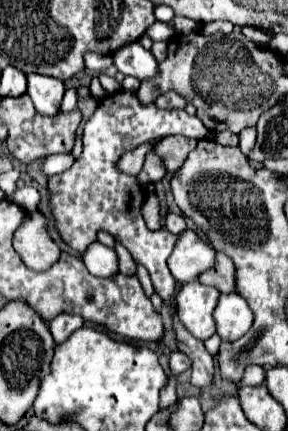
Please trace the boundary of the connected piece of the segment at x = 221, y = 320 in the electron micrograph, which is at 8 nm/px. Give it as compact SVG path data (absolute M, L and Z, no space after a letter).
M222 294L214 310L214 320L218 336L232 342L250 330L254 316L248 302L240 294Z

